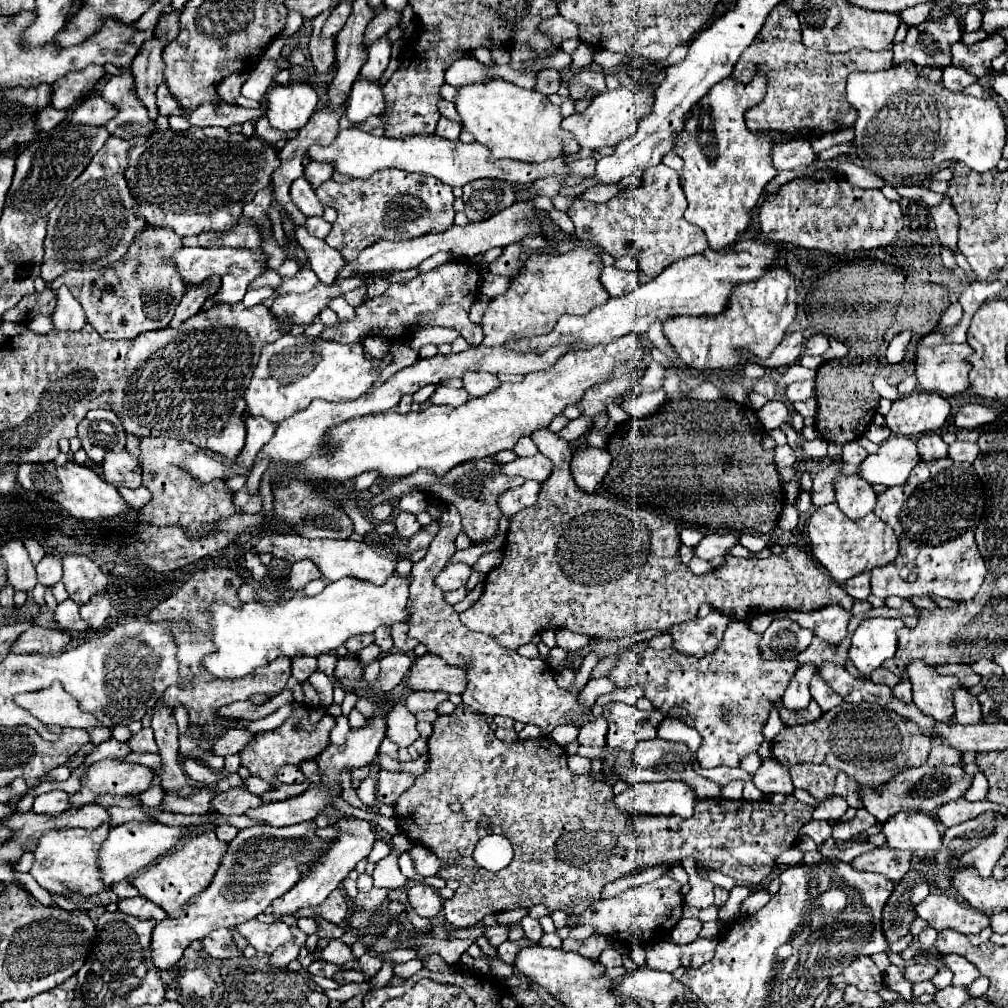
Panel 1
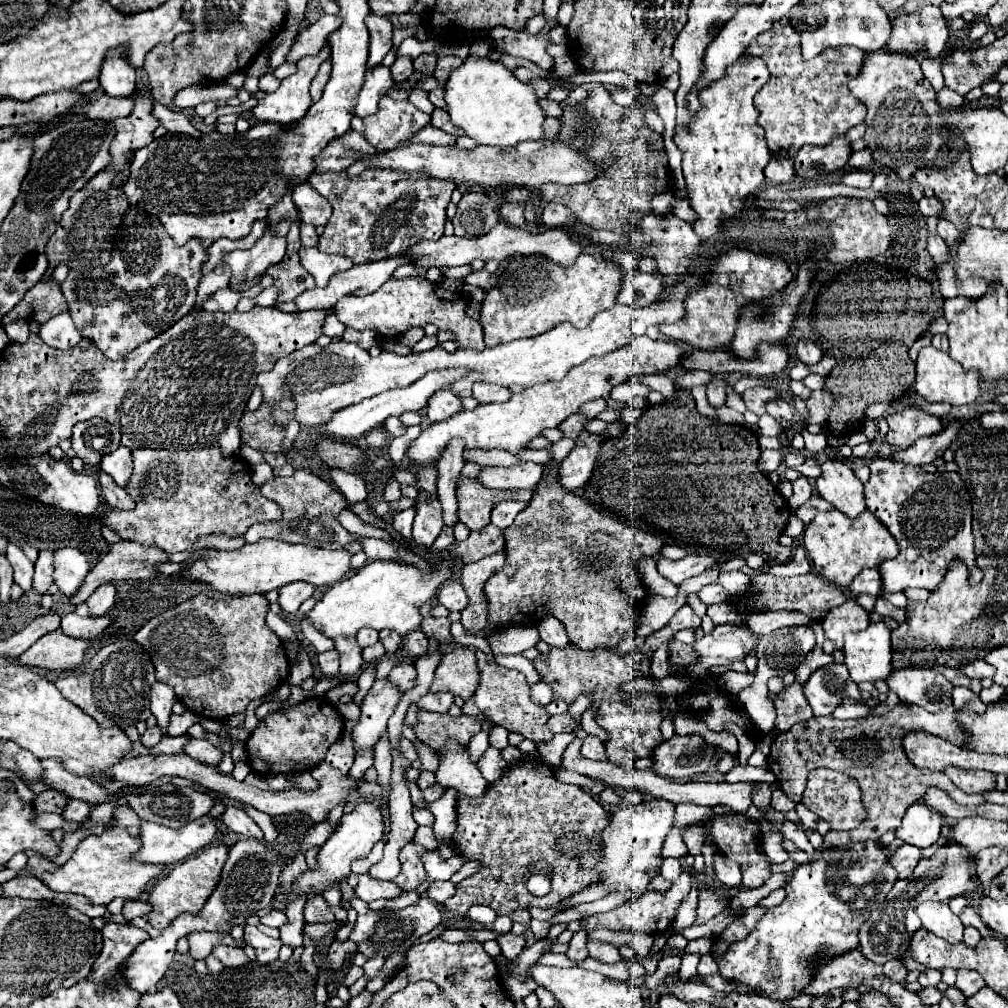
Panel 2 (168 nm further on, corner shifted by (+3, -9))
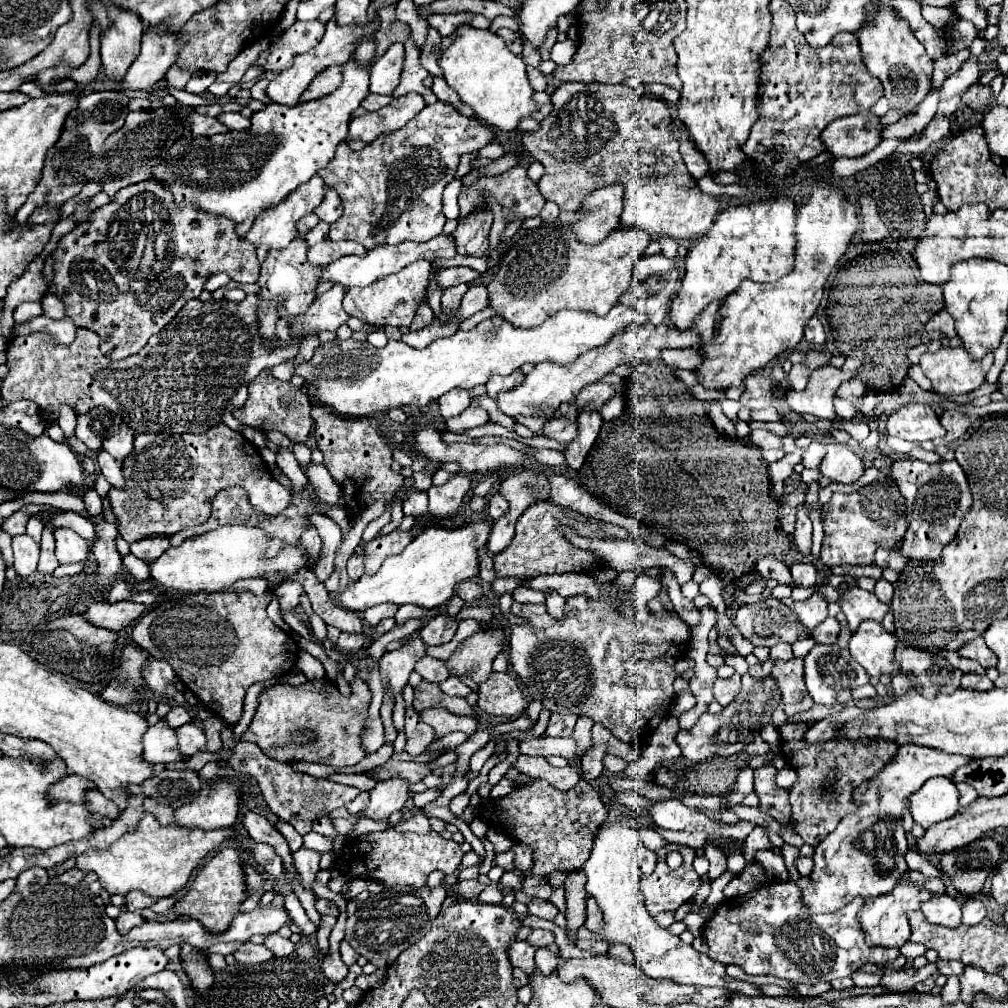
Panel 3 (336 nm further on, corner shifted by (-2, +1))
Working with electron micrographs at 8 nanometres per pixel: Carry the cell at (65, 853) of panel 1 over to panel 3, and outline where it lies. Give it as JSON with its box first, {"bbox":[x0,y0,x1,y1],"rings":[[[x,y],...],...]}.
{"bbox":[76,813,230,899],"rings":[[[146,813],[140,819],[136,831],[122,835],[106,849],[88,849],[78,855],[76,869],[94,871],[98,875],[98,881],[110,895],[126,895],[132,889],[140,889],[146,895],[160,899],[182,889],[198,861],[214,851],[230,835],[230,829],[216,829],[210,833],[194,829],[194,833],[186,833],[186,829],[174,829],[174,825],[158,825],[158,821],[150,813]]]}

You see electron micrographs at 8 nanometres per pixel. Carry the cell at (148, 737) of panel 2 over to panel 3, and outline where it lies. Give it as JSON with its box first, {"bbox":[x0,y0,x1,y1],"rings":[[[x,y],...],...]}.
{"bbox":[166,705,192,729],"rings":[[[176,705],[176,707],[172,707],[172,709],[170,709],[170,713],[166,715],[166,721],[168,721],[168,725],[170,725],[172,729],[178,729],[180,725],[190,723],[192,719],[190,719],[190,715],[188,715],[188,711],[186,711],[184,707]]]}

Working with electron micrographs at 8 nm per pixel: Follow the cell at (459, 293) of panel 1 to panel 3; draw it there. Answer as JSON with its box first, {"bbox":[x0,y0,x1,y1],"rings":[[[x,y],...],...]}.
{"bbox":[344,261,426,327],"rings":[[[416,261],[400,269],[398,273],[384,277],[382,281],[376,281],[374,285],[362,289],[350,289],[344,297],[344,311],[370,325],[400,327],[412,323],[416,309],[424,303],[424,299],[426,299],[426,263]]]}

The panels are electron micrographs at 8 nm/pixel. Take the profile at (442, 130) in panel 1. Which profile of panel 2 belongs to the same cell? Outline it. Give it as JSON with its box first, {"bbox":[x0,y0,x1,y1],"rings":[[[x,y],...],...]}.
{"bbox":[431,109,465,137],"rings":[[[433,109],[433,113],[431,113],[431,123],[437,127],[437,129],[443,129],[445,133],[451,133],[451,135],[455,135],[455,137],[459,137],[459,135],[465,135],[465,131],[461,131],[459,127],[453,127],[453,123],[451,123],[451,119],[449,119],[449,113],[445,111],[445,109]]]}

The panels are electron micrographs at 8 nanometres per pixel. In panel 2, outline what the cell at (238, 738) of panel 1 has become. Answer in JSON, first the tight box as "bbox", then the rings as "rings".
{"bbox":[183,739,223,765],"rings":[[[191,739],[185,743],[183,751],[189,757],[193,757],[195,761],[205,763],[205,765],[219,765],[219,761],[223,757],[223,753],[217,747],[213,747],[207,739]]]}

